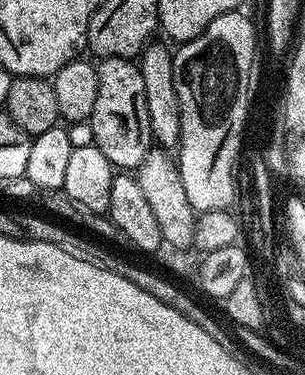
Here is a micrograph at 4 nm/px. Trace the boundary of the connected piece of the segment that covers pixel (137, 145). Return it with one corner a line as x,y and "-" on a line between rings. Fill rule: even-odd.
122,58
100,60
96,73
98,98
94,98
94,110
90,117
93,144
98,150
102,150
102,154
106,154
113,169
139,169
154,148
150,114
146,108
146,82
142,82
139,63

